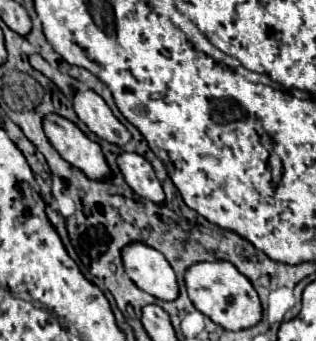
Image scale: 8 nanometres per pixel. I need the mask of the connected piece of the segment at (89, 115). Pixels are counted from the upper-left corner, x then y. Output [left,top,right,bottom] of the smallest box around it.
[74,89,132,147]

